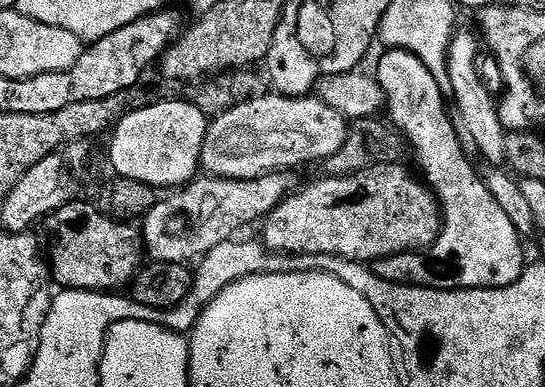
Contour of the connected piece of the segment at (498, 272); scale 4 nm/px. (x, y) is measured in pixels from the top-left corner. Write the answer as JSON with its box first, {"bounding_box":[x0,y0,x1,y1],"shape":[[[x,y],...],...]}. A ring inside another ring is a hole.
{"bounding_box":[373,49,525,289],"shape":[[[389,49],[373,70],[373,76],[383,89],[386,112],[391,112],[390,124],[401,134],[409,149],[415,152],[418,172],[428,189],[441,203],[441,228],[439,237],[430,249],[414,253],[398,253],[396,257],[384,257],[374,262],[375,273],[394,285],[419,285],[422,289],[504,289],[519,280],[525,268],[523,261],[524,238],[509,219],[509,215],[498,206],[488,191],[486,182],[475,175],[467,163],[467,153],[461,140],[449,106],[443,102],[444,86],[427,69],[420,58],[403,49]]]}

